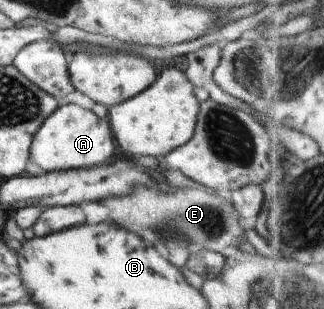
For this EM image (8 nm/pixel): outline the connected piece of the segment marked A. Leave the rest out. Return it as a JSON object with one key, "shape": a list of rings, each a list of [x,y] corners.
{"shape":[[[77,105],[59,106],[50,117],[47,117],[33,135],[28,150],[28,161],[38,165],[44,172],[69,172],[70,170],[95,168],[113,160],[109,159],[109,157],[118,156],[119,149],[114,141],[109,120],[99,119],[94,112]]]}

